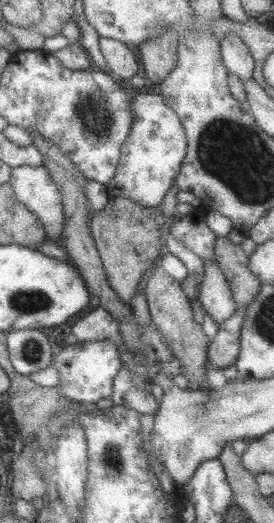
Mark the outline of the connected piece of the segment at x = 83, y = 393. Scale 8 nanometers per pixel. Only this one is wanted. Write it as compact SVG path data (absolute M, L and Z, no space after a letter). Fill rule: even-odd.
M109 340L77 341L66 345L52 358L59 374L58 385L61 393L74 402L95 404L102 397L108 398L112 392L112 379L124 367L115 342Z

